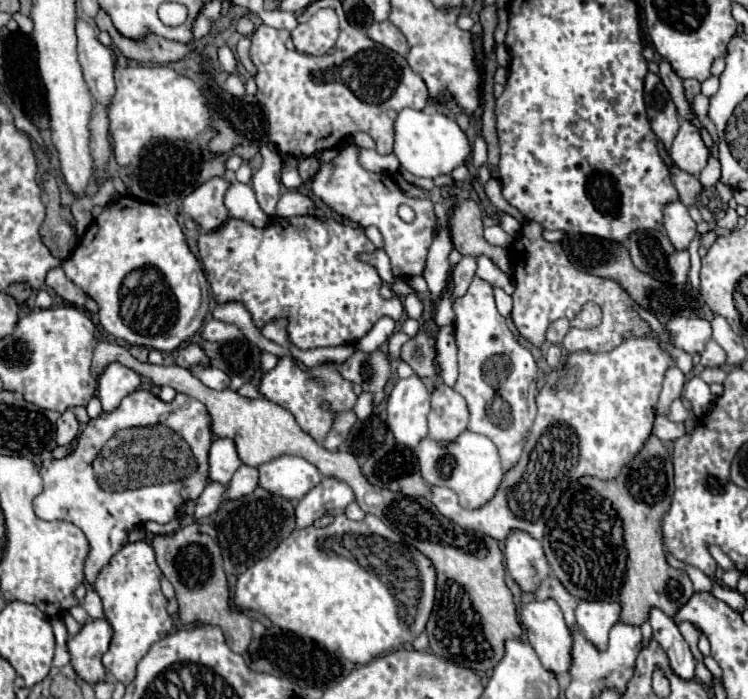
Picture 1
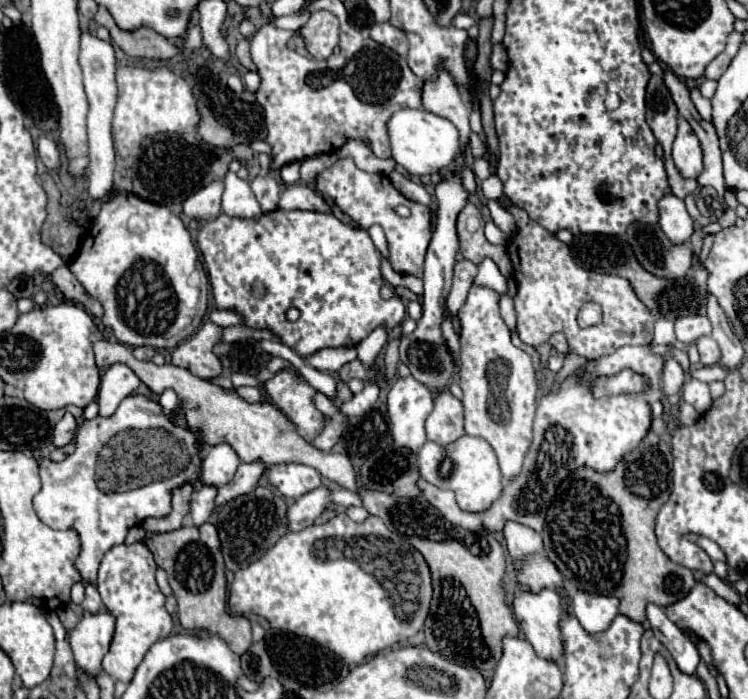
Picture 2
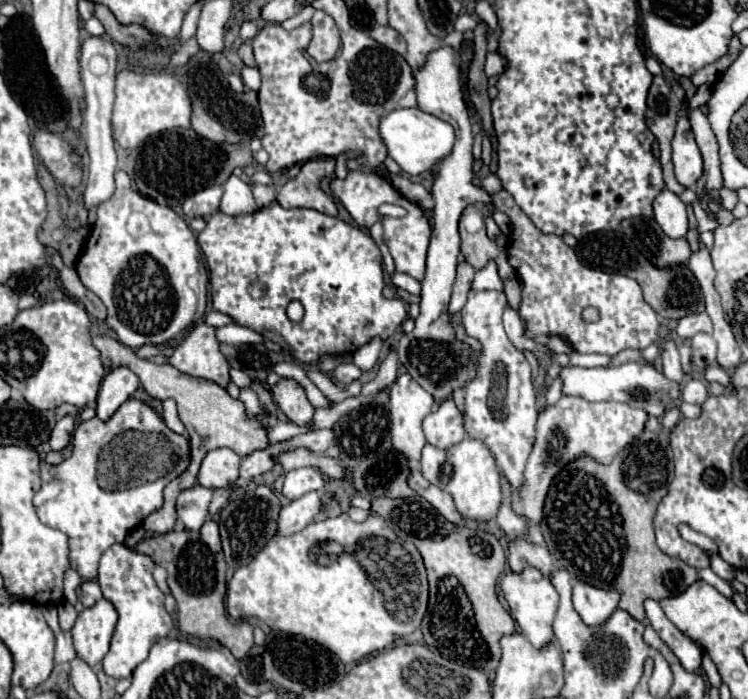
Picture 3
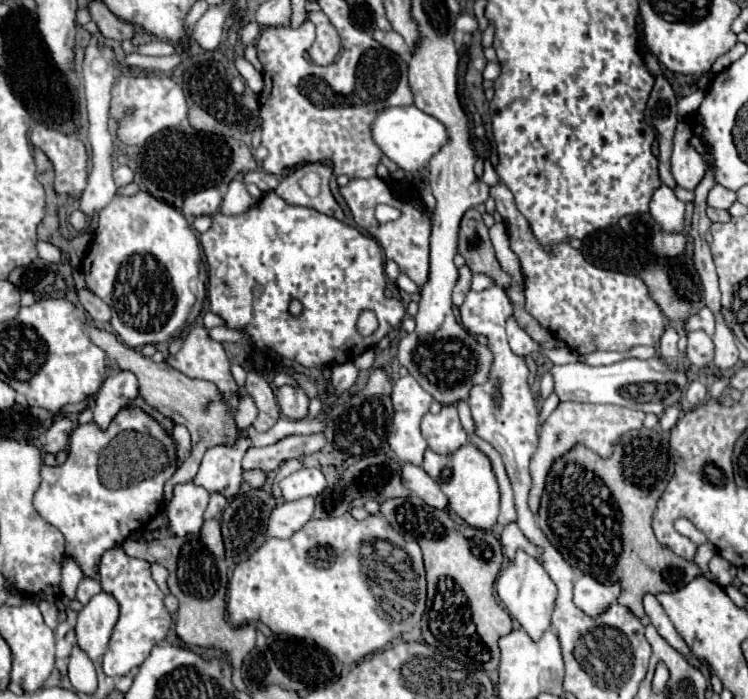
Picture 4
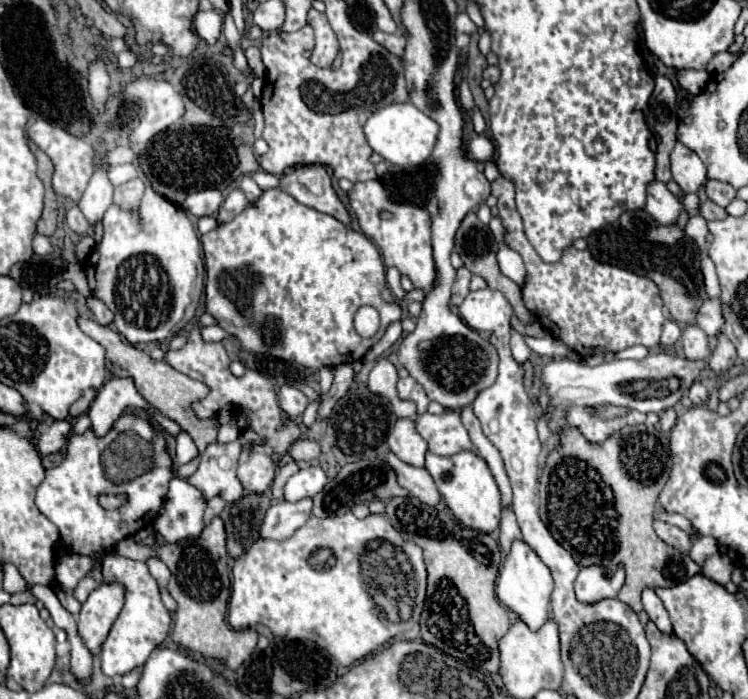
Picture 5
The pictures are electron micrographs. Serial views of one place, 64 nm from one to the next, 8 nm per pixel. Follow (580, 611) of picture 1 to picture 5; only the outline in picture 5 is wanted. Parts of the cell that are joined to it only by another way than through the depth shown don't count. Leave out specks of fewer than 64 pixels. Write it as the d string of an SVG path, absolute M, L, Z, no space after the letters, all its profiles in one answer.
M602 566L582 568L576 578L576 598L578 602L592 604L604 598L616 598L624 584L624 570L618 568L612 578L606 578L606 570Z

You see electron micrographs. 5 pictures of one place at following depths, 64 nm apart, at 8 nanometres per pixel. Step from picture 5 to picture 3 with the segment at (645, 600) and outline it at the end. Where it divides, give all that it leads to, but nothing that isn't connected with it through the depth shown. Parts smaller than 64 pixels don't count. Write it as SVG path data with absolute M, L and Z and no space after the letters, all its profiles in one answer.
M646 600L644 602L646 608L646 616L652 624L652 628L658 632L658 636L668 644L668 648L676 654L676 658L680 660L680 664L688 670L688 672L698 672L700 670L700 658L702 658L702 650L698 648L698 644L694 644L688 636L684 636L664 614L664 610L660 608L660 604L656 600Z

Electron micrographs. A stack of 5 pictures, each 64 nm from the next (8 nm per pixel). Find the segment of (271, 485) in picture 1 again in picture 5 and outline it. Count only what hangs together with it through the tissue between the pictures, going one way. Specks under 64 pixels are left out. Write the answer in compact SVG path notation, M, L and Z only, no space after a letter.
M308 466L298 470L284 484L284 498L288 502L298 502L302 498L314 498L324 486L328 478L320 466Z

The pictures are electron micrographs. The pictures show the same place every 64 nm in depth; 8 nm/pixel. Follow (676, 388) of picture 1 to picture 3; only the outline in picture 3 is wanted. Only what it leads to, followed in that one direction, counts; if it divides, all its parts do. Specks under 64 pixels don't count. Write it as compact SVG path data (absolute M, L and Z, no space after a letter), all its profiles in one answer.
M666 340L662 344L662 356L660 356L660 362L662 362L662 372L668 380L676 382L676 384L682 384L684 380L684 370L682 370L682 364L680 364L680 356L678 356L678 350L676 350L676 344L674 340Z

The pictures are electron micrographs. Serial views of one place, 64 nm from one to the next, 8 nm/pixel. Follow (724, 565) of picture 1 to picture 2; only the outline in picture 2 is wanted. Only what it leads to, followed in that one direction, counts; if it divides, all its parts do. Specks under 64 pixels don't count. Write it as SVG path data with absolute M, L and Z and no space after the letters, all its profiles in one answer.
M688 534L688 538L694 540L696 544L700 544L714 562L718 562L718 560L720 560L720 562L726 562L726 556L724 556L724 552L720 550L720 546L718 546L716 542L712 542L712 540L708 540L708 538L702 538L702 536L694 536L694 534Z

